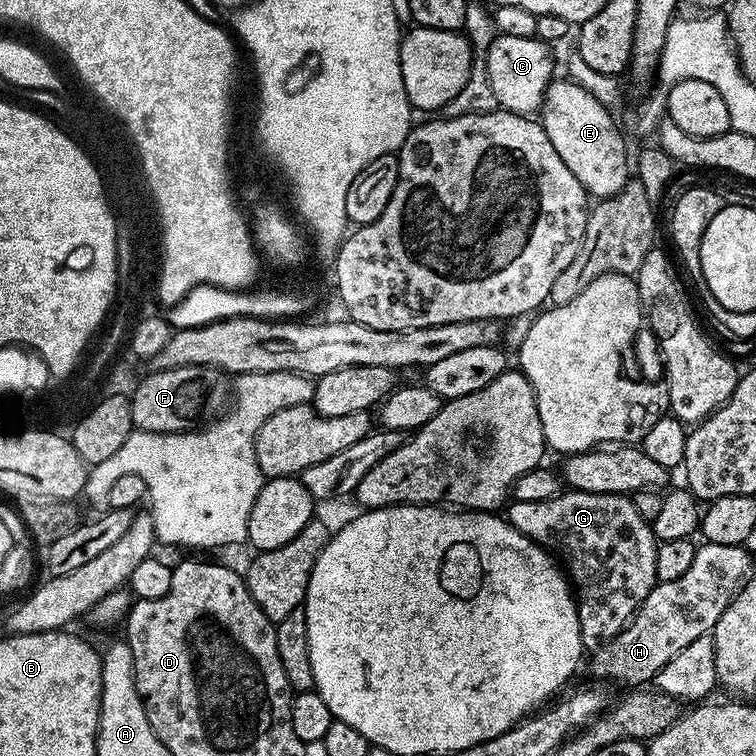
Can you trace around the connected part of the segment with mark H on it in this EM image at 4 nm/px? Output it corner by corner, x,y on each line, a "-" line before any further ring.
707,542
701,543
694,554
694,562
690,562
690,570
682,574
682,578
674,578
674,582
657,582
646,594
640,603
640,609
628,621
616,637
607,640
601,648
595,649
592,656
592,672
600,680
625,680
628,686
644,686
647,682
655,681
656,675
674,658
690,646
697,638
709,635
712,627
722,618
726,606
736,597
749,576
753,575
752,556
747,547
735,544
734,546
718,546

